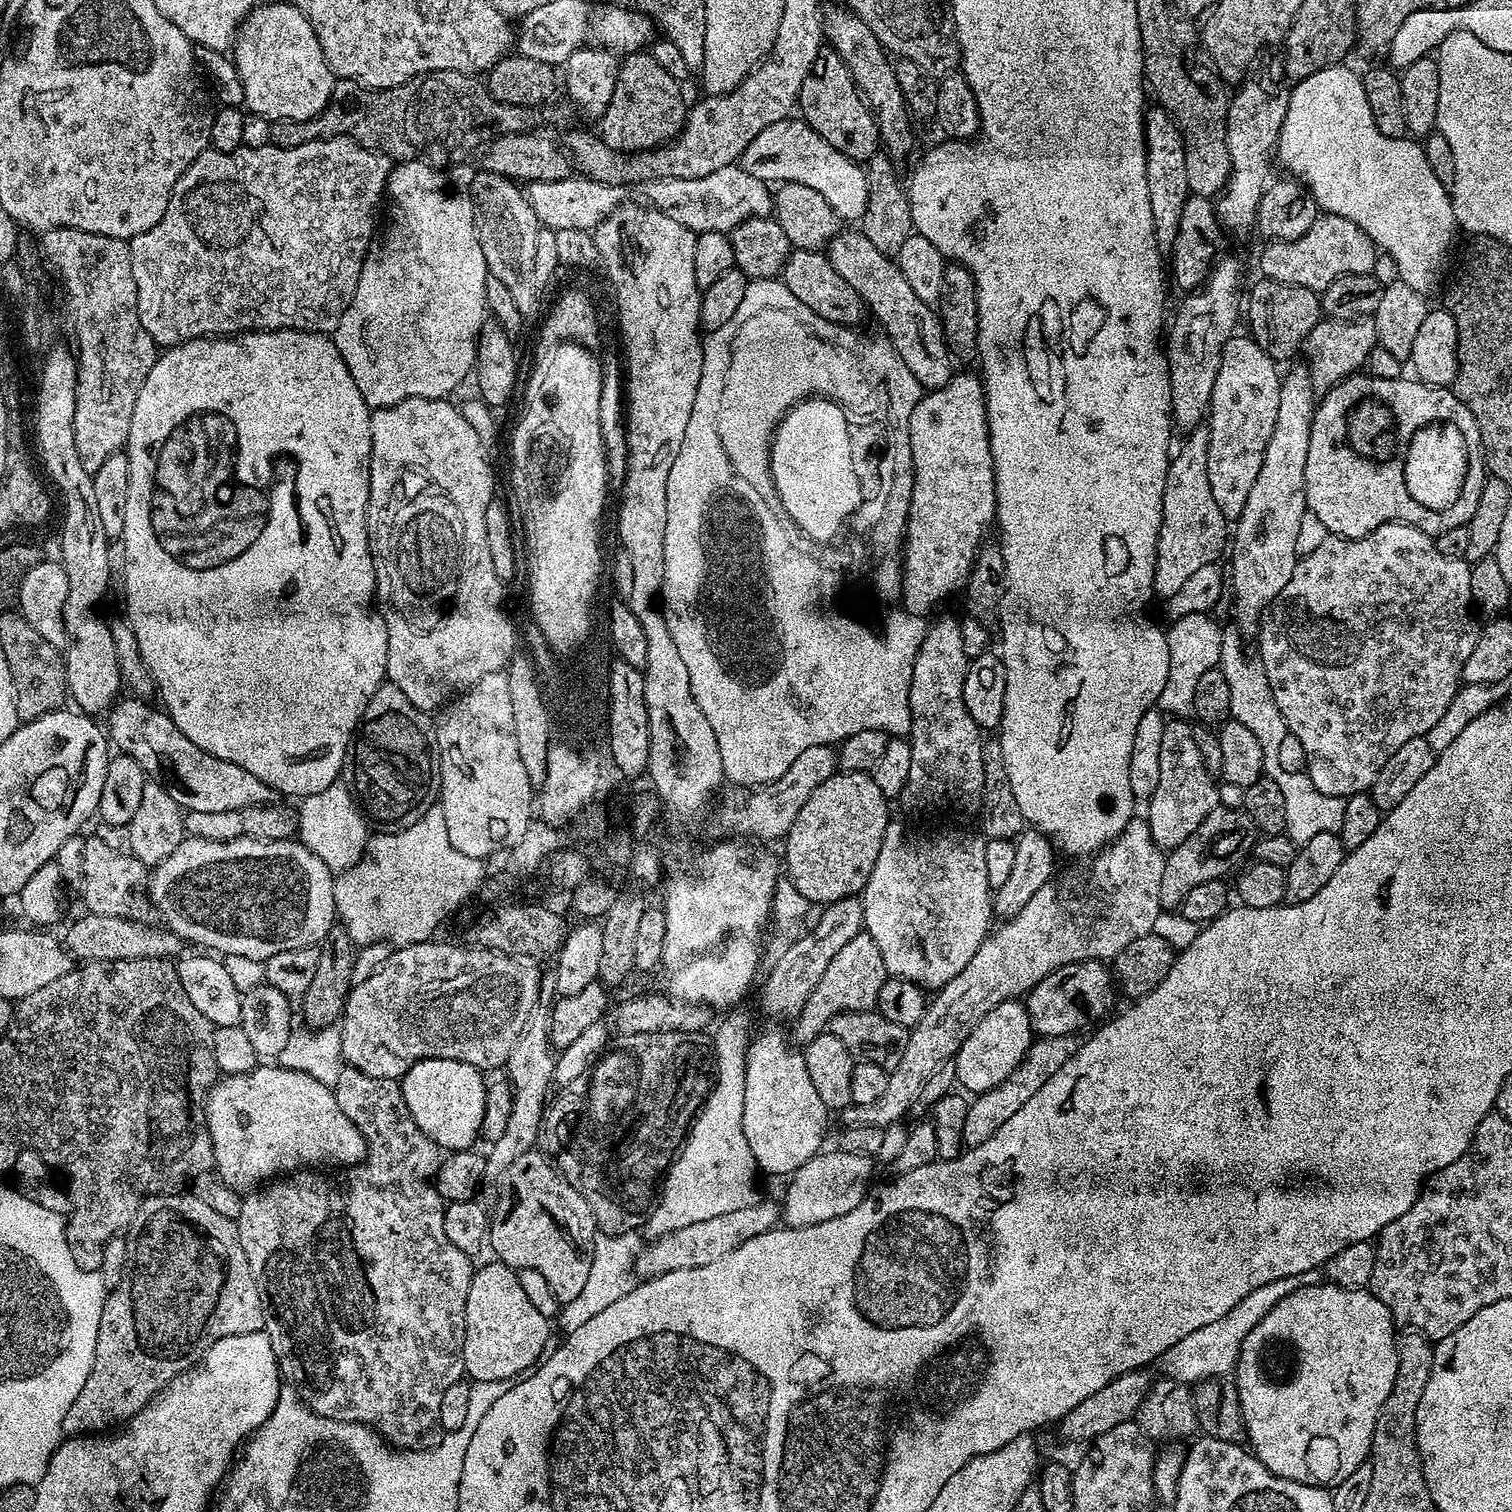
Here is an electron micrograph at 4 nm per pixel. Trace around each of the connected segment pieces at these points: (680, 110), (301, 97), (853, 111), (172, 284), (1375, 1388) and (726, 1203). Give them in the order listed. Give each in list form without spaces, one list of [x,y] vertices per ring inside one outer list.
[[[651,51],[627,53],[616,75],[610,106],[606,106],[606,114],[598,121],[600,140],[619,152],[650,152],[676,139],[684,130],[686,115],[680,88],[681,81],[670,78],[670,74],[654,62]]]
[[[257,3],[248,16],[240,24],[239,30],[236,32],[236,43],[230,49],[230,57],[236,65],[237,72],[242,82],[242,90],[245,91],[244,104],[247,111],[254,116],[265,116],[268,121],[273,120],[309,120],[317,116],[323,108],[328,104],[328,99],[332,93],[332,85],[334,83],[334,73],[329,64],[324,61],[322,54],[322,46],[318,46],[318,38],[314,34],[314,30],[310,26],[310,22],[306,18],[306,14],[302,14],[302,10],[296,8],[295,3],[288,4],[260,4]]]
[[[831,46],[821,47],[818,58],[814,58],[812,72],[806,82],[802,82],[798,112],[805,123],[846,158],[866,162],[877,155],[881,147],[876,116],[869,108],[868,101],[856,89],[846,62],[842,62],[840,55]]]
[[[349,136],[326,138],[322,142],[306,142],[306,146],[293,148],[275,148],[273,144],[267,144],[257,148],[242,146],[233,152],[220,152],[210,146],[202,154],[198,154],[186,174],[178,178],[170,202],[166,206],[166,214],[162,214],[160,221],[150,230],[128,241],[130,266],[134,270],[134,286],[138,286],[138,318],[142,318],[146,334],[150,334],[153,342],[165,349],[178,346],[187,340],[223,338],[242,332],[278,328],[293,328],[299,332],[335,333],[338,322],[342,322],[342,314],[346,314],[346,306],[350,306],[354,298],[358,274],[362,274],[364,259],[367,258],[377,235],[376,211],[380,208],[380,199],[385,199],[388,175],[392,173],[393,167],[393,161],[387,156],[362,147]]]
[[[1321,1282],[1294,1290],[1292,1294],[1274,1304],[1269,1312],[1260,1319],[1258,1326],[1254,1326],[1254,1330],[1250,1330],[1250,1334],[1246,1334],[1234,1369],[1234,1377],[1236,1376],[1234,1387],[1238,1390],[1238,1398],[1244,1415],[1246,1440],[1251,1451],[1275,1476],[1281,1476],[1294,1482],[1331,1489],[1333,1486],[1341,1484],[1346,1478],[1350,1478],[1350,1474],[1354,1474],[1354,1470],[1358,1470],[1358,1466],[1369,1459],[1372,1450],[1372,1435],[1374,1426],[1378,1422],[1380,1407],[1390,1395],[1390,1386],[1394,1386],[1394,1374],[1398,1374],[1397,1335],[1398,1328],[1390,1310],[1371,1290],[1340,1288],[1331,1282]]]
[[[744,1004],[733,1005],[723,1015],[725,1018],[719,1024],[715,1034],[712,1034],[715,1050],[712,1089],[708,1092],[699,1114],[689,1128],[680,1152],[677,1153],[677,1157],[665,1173],[657,1202],[653,1205],[646,1221],[646,1230],[651,1233],[651,1237],[664,1236],[680,1230],[680,1228],[685,1228],[685,1226],[710,1220],[715,1216],[742,1210],[742,1208],[757,1203],[759,1199],[756,1159],[750,1151],[750,1144],[746,1140],[745,1131],[742,1129],[742,1109],[745,1106],[746,1092],[745,1066],[748,1057],[748,1045],[752,1037],[752,1030],[750,1030],[752,1018],[745,1006]]]

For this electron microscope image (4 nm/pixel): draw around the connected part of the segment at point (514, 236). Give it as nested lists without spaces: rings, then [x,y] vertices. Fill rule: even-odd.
[[[491,170],[483,171],[477,171],[472,177],[472,209],[478,242],[482,246],[482,254],[486,254],[488,274],[498,278],[498,282],[502,282],[502,286],[510,290],[510,298],[514,298],[514,306],[518,306],[520,312],[528,314],[535,306],[538,295],[534,282],[534,242],[538,242],[538,230],[542,225],[536,219],[534,210],[528,205],[525,189],[516,180]]]

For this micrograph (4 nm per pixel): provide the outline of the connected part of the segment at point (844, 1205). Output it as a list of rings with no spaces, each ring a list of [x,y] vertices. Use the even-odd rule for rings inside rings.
[[[821,1150],[792,1173],[782,1199],[782,1220],[789,1228],[813,1227],[818,1222],[850,1214],[870,1191],[873,1157],[839,1150]]]

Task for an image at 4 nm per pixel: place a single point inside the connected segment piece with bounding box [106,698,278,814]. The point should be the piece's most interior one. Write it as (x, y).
(197, 781)

